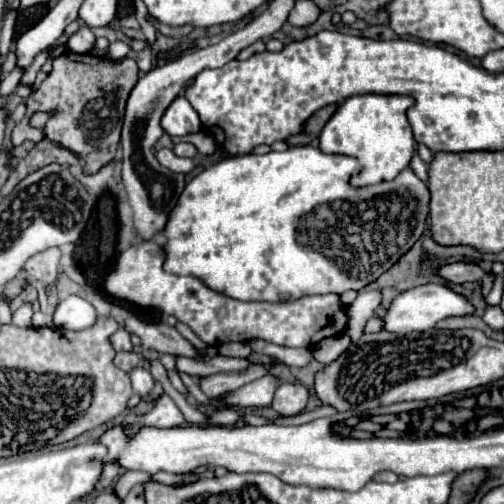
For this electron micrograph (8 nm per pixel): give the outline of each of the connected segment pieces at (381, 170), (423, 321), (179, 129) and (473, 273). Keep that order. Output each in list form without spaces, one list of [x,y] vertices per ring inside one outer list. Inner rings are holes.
[[[353,95],[339,105],[319,135],[323,153],[349,155],[359,161],[359,173],[349,179],[353,187],[367,187],[385,179],[395,179],[401,169],[409,167],[415,153],[415,137],[405,111],[413,105],[407,95]]]
[[[427,283],[415,289],[409,289],[401,295],[397,295],[391,305],[387,307],[387,313],[383,317],[383,329],[389,333],[397,335],[407,335],[409,331],[425,331],[435,327],[437,321],[445,317],[459,317],[459,315],[469,315],[473,313],[473,307],[467,303],[465,297],[453,293],[449,287],[439,285],[439,283]]]
[[[179,95],[165,111],[165,115],[161,117],[161,127],[165,133],[169,135],[189,135],[189,133],[197,133],[201,131],[201,123],[197,113],[193,111],[193,107],[189,105],[189,101]]]
[[[457,261],[457,263],[449,263],[449,265],[441,265],[437,275],[449,283],[455,283],[455,285],[481,283],[483,297],[489,295],[489,291],[493,289],[493,283],[495,283],[493,273],[487,273],[481,265],[471,263],[471,261]]]

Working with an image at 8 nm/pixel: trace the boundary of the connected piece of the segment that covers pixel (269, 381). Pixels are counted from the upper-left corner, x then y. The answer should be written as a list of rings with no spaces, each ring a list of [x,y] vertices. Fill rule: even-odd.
[[[265,375],[257,381],[251,381],[243,385],[241,389],[233,391],[227,397],[227,405],[239,405],[239,407],[267,407],[271,405],[273,393],[279,387],[279,377]]]

